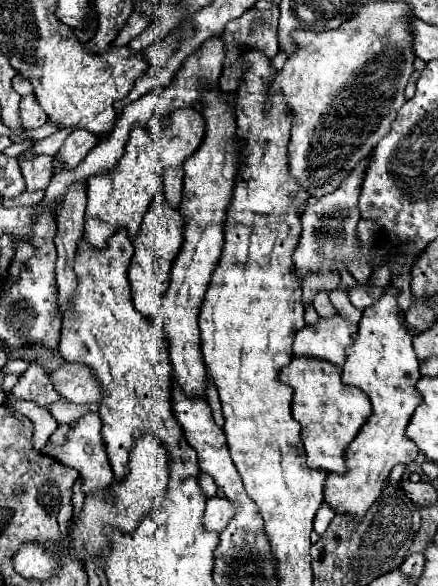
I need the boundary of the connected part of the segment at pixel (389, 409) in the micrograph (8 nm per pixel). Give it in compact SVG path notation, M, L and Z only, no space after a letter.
M388 284L380 300L366 308L358 324L356 340L350 350L346 350L346 364L342 368L342 382L360 388L372 402L372 416L364 422L362 430L348 446L346 466L348 472L338 478L338 474L328 474L324 486L324 502L328 502L338 514L366 514L372 502L378 498L392 466L410 464L418 456L418 446L404 436L404 430L418 406L422 402L416 382L420 374L414 374L414 366L420 362L412 348L412 336L404 328L404 316L398 308L398 290Z

